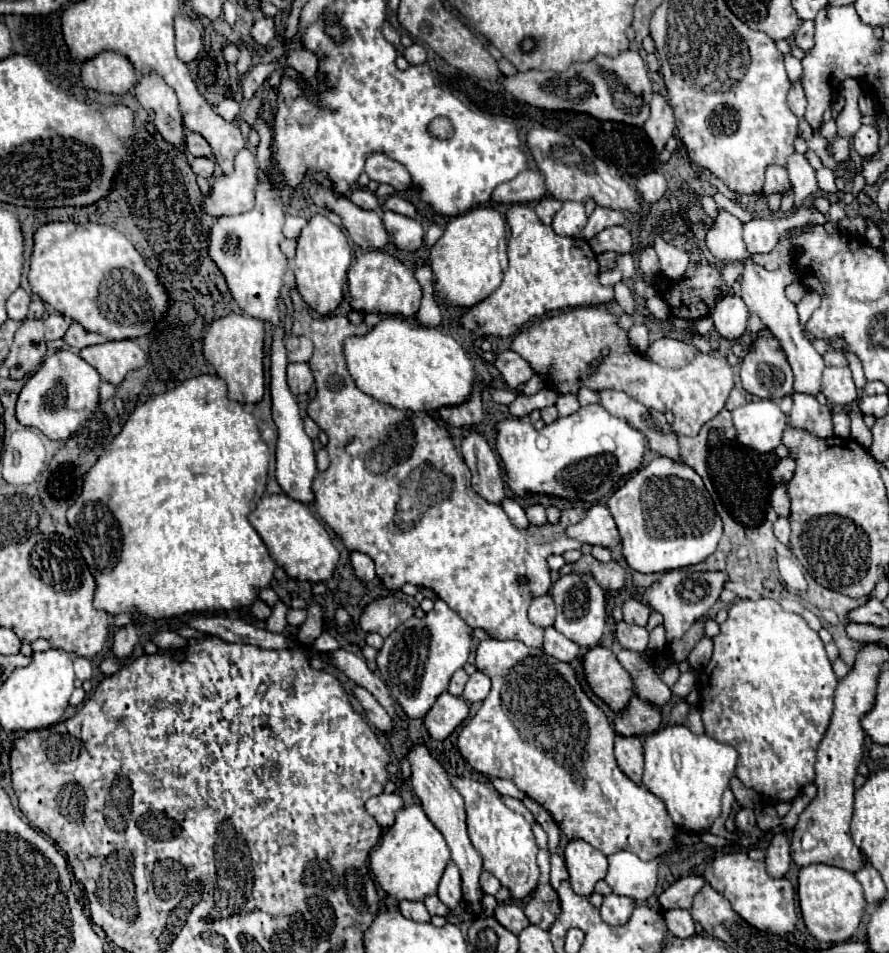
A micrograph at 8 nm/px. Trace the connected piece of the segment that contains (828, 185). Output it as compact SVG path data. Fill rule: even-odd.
M822 168L822 170L816 172L816 176L818 176L818 186L820 186L822 192L828 192L828 194L838 192L838 190L836 190L836 184L834 184L834 174L836 174L836 170L828 170L828 168Z

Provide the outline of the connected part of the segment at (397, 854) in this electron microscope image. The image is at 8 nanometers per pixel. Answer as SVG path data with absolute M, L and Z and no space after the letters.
M420 804L402 808L396 814L396 822L382 836L380 844L370 852L370 870L376 884L396 900L422 902L428 894L436 894L438 882L446 864L450 862L450 850L444 836L428 820Z

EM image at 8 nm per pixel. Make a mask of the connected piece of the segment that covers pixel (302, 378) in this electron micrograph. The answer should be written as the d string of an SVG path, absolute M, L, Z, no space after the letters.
M288 364L288 386L294 396L308 392L312 384L314 384L314 376L308 364Z

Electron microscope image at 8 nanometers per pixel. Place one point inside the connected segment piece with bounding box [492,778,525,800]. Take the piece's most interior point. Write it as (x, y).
(505, 787)

